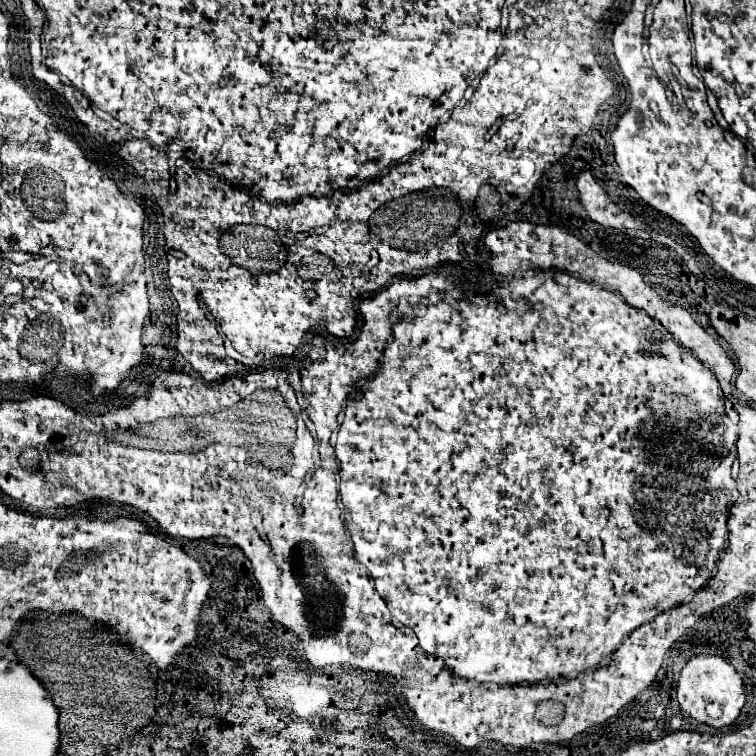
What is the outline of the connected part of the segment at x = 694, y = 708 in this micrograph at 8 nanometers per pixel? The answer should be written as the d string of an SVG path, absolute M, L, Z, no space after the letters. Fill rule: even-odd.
M695 656L681 670L677 682L677 700L683 712L687 712L697 722L709 724L713 728L729 726L745 704L745 688L739 672L721 656Z

